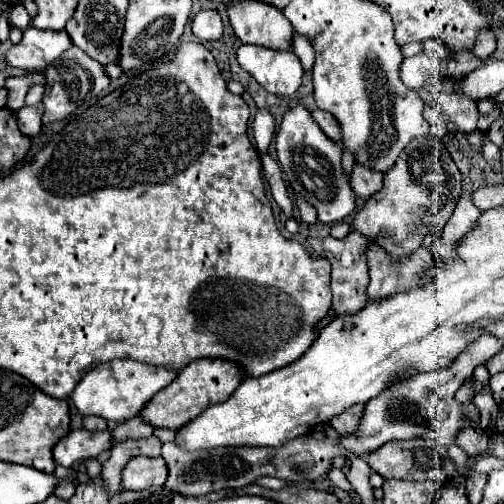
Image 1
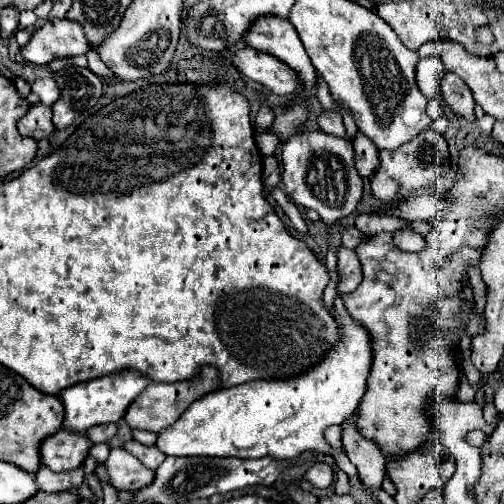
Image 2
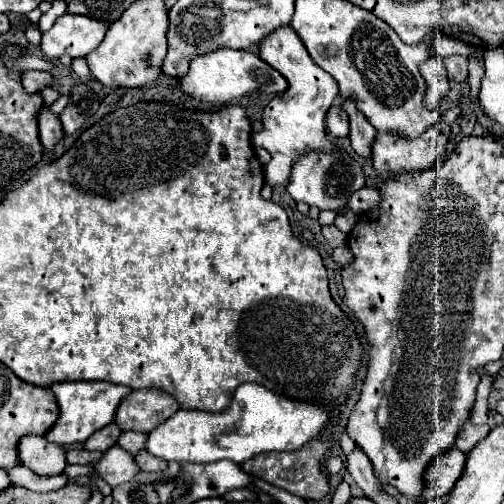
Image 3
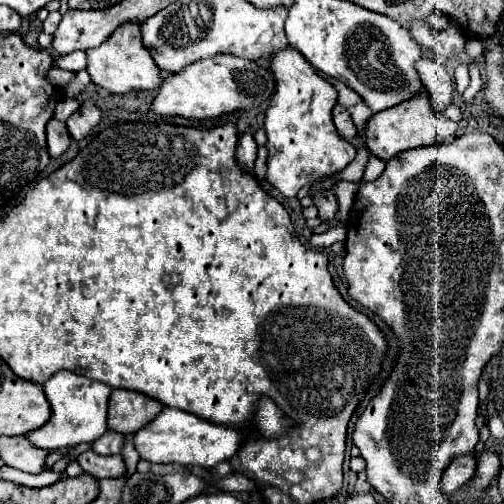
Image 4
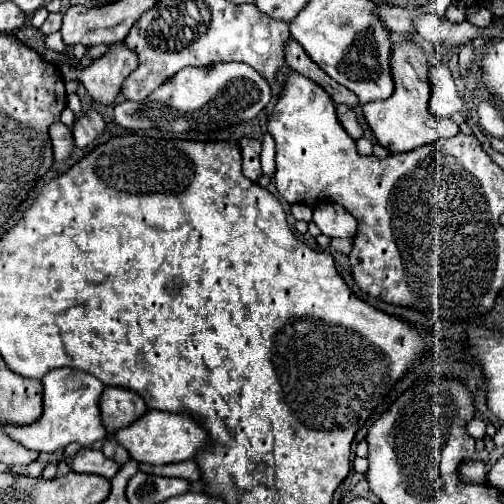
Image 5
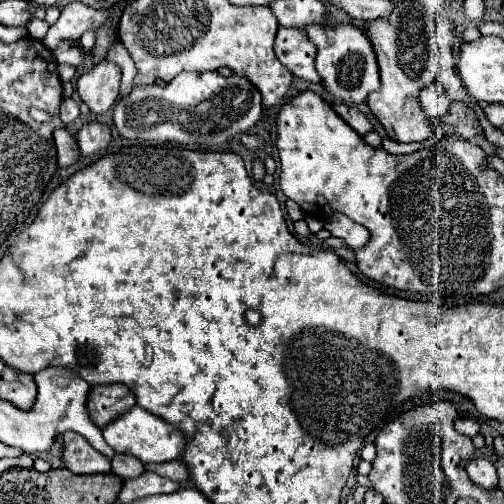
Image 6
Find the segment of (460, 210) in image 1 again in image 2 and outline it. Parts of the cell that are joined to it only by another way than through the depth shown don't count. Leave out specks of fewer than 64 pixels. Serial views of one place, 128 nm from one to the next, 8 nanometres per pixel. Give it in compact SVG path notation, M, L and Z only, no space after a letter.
M471 266L468 268L468 274L471 276L471 281L469 281L473 294L474 294L474 300L476 303L476 314L478 316L484 316L484 308L486 305L486 286L481 278L481 272L479 267L473 267Z

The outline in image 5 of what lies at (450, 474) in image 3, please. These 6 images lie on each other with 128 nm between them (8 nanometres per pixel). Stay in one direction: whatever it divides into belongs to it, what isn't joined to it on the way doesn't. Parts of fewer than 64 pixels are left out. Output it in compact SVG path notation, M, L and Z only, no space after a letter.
M470 460L460 466L460 474L466 482L484 482L486 480L486 464L482 460Z

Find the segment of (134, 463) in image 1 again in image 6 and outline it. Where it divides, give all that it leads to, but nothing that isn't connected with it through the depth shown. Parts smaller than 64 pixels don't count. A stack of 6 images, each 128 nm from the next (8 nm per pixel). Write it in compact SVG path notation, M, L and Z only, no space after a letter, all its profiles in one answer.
M76 432L64 434L62 462L74 474L100 474L110 472L110 460L94 450L88 440L84 440Z

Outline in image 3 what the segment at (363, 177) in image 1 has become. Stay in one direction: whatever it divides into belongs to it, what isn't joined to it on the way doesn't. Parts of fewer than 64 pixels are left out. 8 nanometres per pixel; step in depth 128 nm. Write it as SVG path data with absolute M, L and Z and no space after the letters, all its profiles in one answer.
M346 98L342 108L348 112L350 116L350 142L352 142L352 150L358 156L368 158L372 152L372 142L376 138L376 128L372 128L372 124L368 124L368 118L356 108L356 102Z

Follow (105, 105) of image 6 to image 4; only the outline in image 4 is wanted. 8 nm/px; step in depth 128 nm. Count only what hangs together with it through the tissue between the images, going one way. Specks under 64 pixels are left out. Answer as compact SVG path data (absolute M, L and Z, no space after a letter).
M122 24L110 40L106 40L102 46L88 50L88 66L86 66L90 80L112 92L112 94L126 94L130 88L140 90L152 90L160 86L160 70L156 68L150 52L144 48L140 38L140 26L138 24Z

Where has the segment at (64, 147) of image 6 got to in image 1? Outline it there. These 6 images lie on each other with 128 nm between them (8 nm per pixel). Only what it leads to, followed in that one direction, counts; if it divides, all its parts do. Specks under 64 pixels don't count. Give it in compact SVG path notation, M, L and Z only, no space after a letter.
M42 104L24 106L22 110L18 110L20 132L24 132L26 136L36 136L40 132L40 128L42 128L42 114L44 114Z

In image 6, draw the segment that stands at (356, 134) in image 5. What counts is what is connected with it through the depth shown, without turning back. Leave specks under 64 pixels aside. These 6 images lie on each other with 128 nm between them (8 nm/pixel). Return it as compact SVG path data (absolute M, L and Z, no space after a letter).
M334 104L332 108L334 108L334 112L336 112L348 126L352 126L360 136L364 136L366 132L372 130L372 124L368 122L368 118L366 118L356 106L350 106L350 104Z

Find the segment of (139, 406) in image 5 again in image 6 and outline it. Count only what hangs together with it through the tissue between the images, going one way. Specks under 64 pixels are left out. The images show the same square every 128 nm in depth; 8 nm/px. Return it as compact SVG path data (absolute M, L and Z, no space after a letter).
M106 384L106 386L92 386L88 392L86 408L90 412L90 420L96 426L106 426L108 422L116 420L124 412L128 412L136 404L134 394L124 384Z

